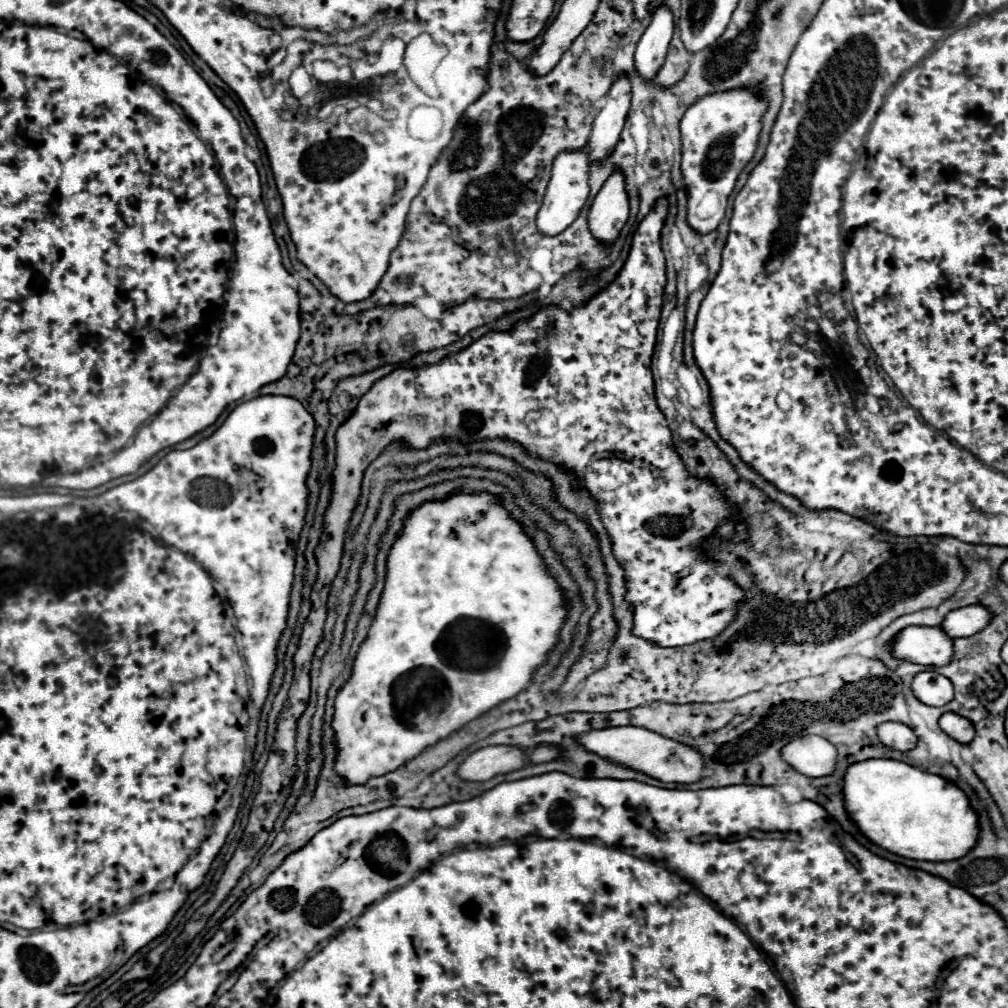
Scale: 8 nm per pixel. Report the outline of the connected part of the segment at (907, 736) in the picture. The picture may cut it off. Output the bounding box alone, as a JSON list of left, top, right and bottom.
[877,722,917,752]

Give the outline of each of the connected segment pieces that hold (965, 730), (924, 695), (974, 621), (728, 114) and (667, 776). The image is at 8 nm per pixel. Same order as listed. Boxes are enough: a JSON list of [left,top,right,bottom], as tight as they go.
[[939,712,973,744],[911,670,953,706],[939,604,989,638],[683,92,765,234],[575,726,703,784]]

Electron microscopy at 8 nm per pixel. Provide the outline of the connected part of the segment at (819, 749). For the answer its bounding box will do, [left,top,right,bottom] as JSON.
[781,736,837,778]

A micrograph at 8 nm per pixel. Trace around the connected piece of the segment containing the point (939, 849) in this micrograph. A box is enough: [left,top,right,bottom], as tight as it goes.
[843,758,979,860]

